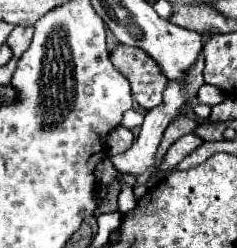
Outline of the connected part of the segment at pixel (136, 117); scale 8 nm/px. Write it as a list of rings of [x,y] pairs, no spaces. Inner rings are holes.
[[[131,109],[124,114],[121,125],[128,129],[132,129],[135,128],[135,126],[142,125],[143,119],[144,116],[141,113]]]

